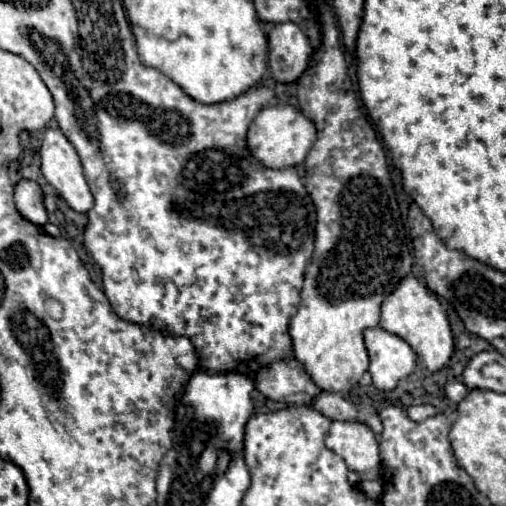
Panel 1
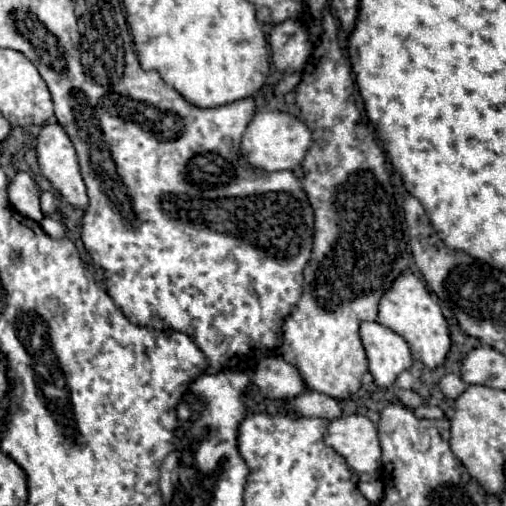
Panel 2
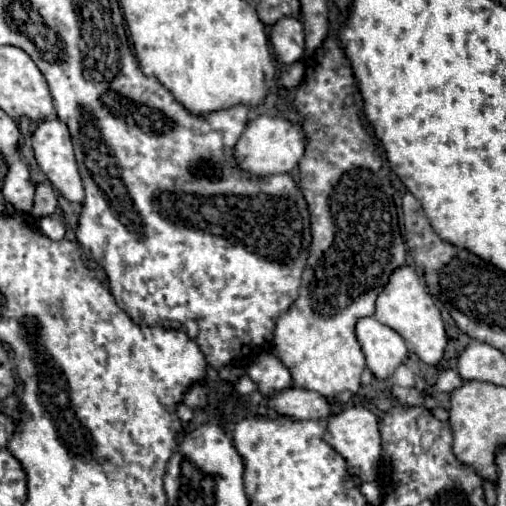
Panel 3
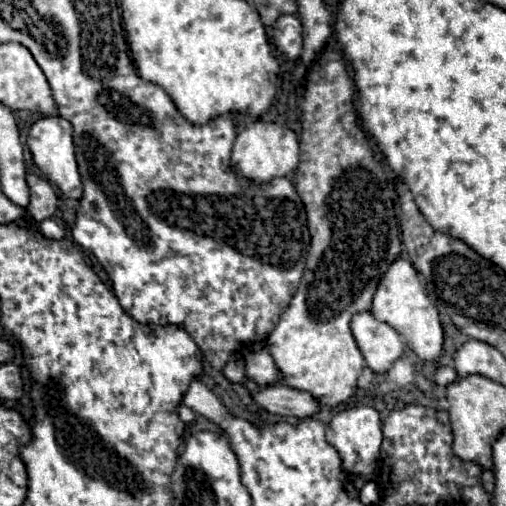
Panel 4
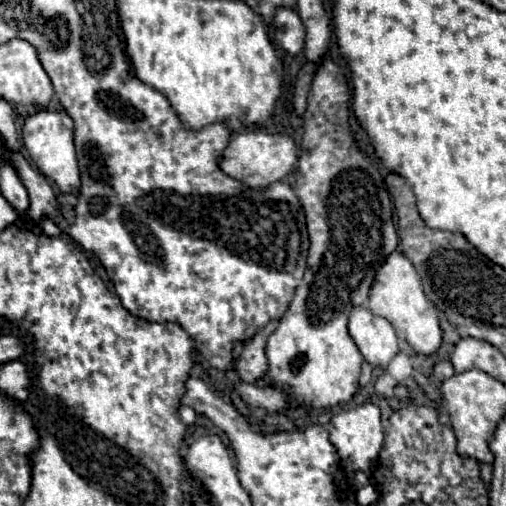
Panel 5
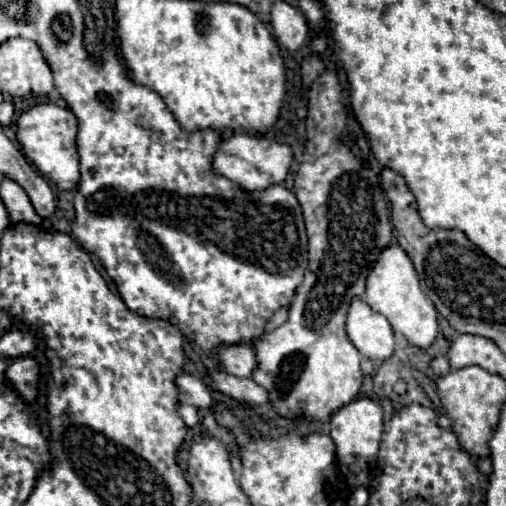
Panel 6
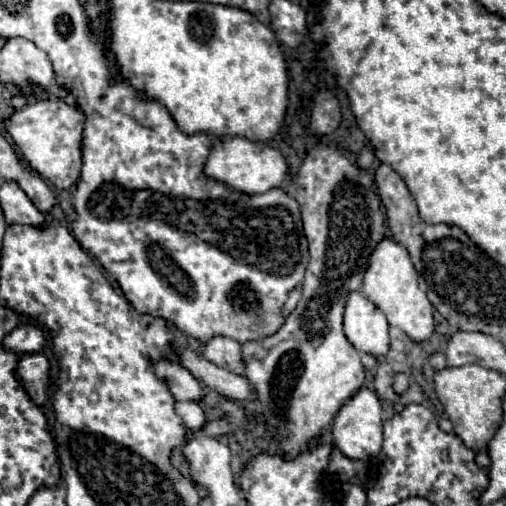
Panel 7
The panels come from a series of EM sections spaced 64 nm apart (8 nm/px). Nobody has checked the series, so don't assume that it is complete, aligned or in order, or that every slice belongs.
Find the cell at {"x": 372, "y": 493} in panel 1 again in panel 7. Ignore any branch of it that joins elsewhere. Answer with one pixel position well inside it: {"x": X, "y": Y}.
{"x": 355, "y": 501}

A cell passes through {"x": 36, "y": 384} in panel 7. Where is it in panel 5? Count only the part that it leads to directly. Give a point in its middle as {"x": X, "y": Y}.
{"x": 13, "y": 378}

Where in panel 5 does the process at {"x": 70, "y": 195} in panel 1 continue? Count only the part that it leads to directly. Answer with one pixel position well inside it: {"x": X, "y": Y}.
{"x": 49, "y": 135}

